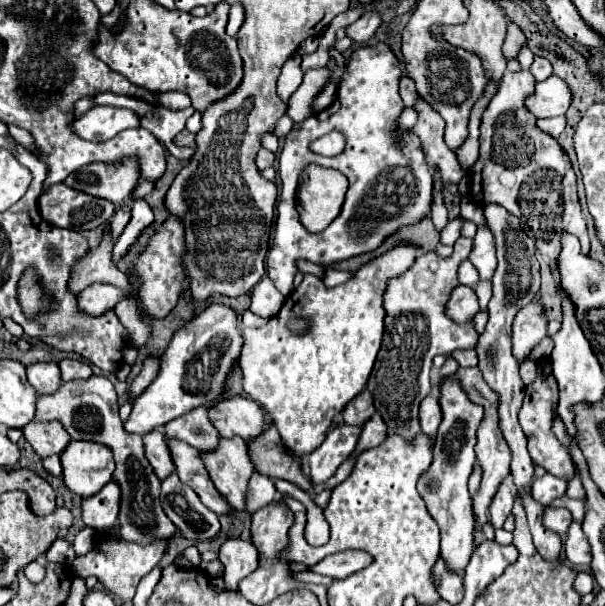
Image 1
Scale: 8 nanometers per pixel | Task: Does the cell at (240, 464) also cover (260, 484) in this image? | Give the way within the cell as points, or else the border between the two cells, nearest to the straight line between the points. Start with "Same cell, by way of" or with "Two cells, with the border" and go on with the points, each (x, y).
Two cells, with the border (247, 514), (247, 499), (248, 493), (250, 491), (249, 482), (251, 476), (256, 471)

